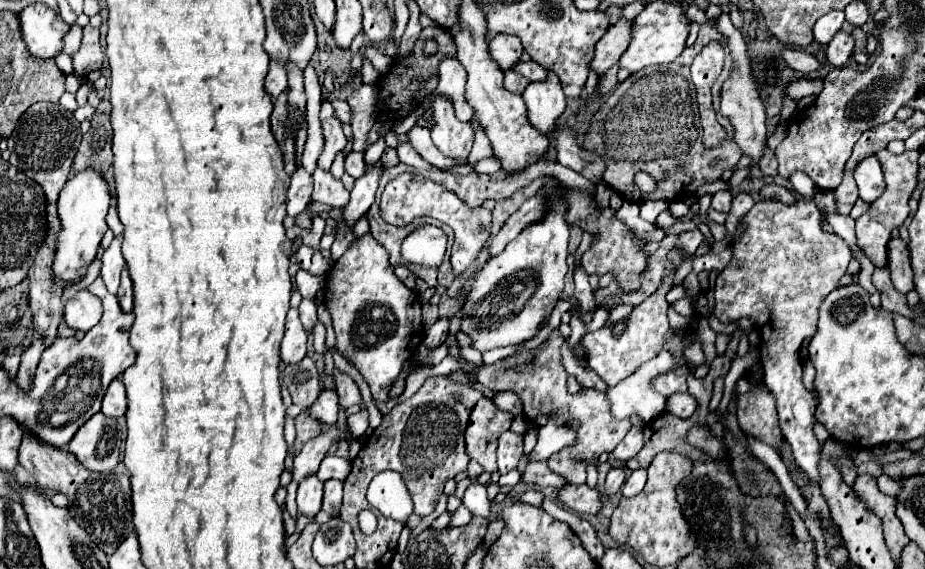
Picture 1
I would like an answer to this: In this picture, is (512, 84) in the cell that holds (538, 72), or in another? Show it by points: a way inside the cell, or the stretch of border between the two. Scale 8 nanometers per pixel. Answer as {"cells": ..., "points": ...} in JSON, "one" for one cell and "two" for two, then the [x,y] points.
{"cells":"two","points":[[513,69],[515,72],[517,72],[517,74],[521,74],[521,76],[524,76],[526,79],[529,79],[530,82]]}

